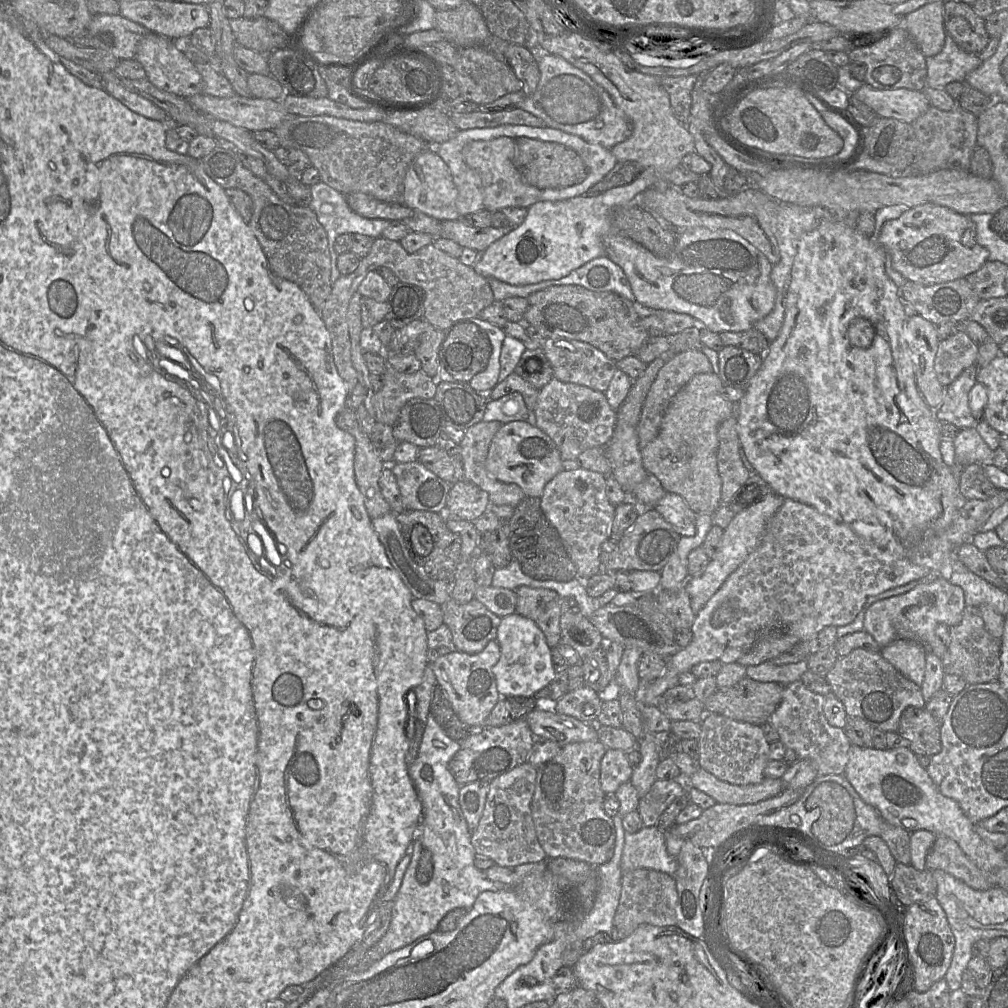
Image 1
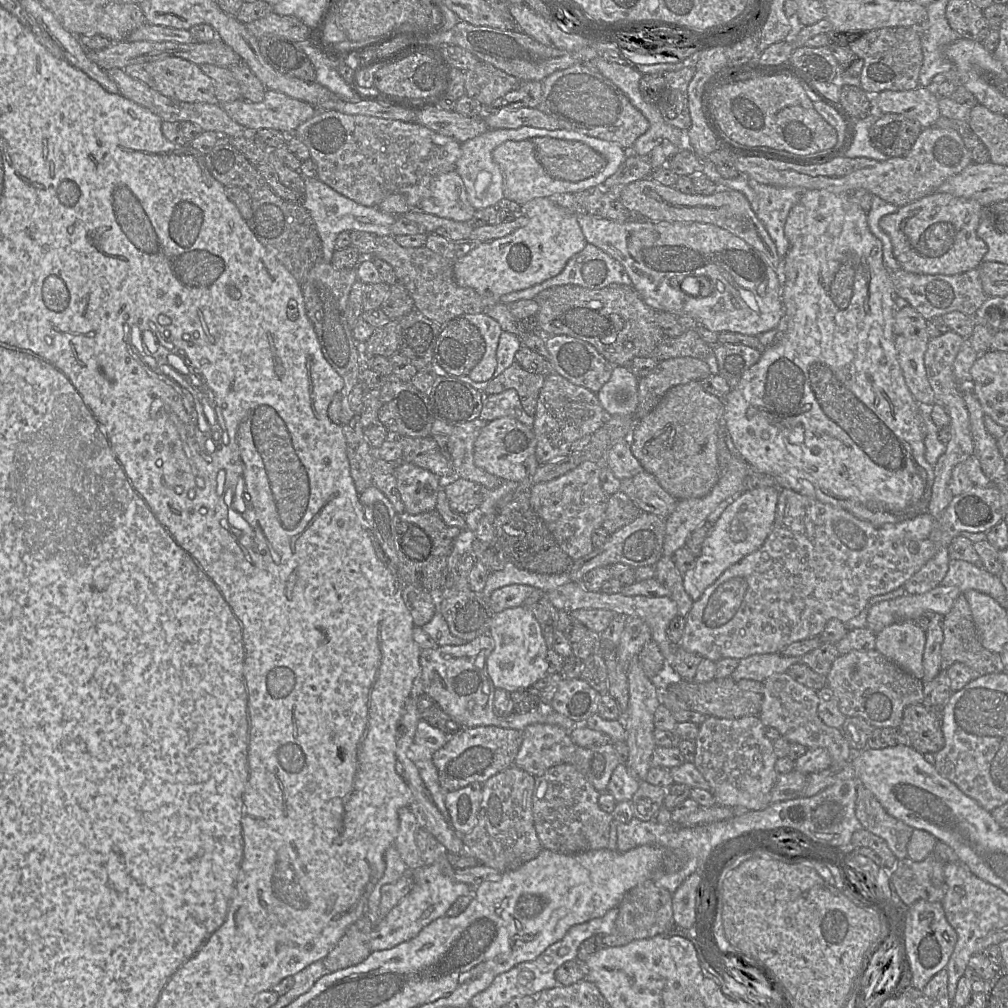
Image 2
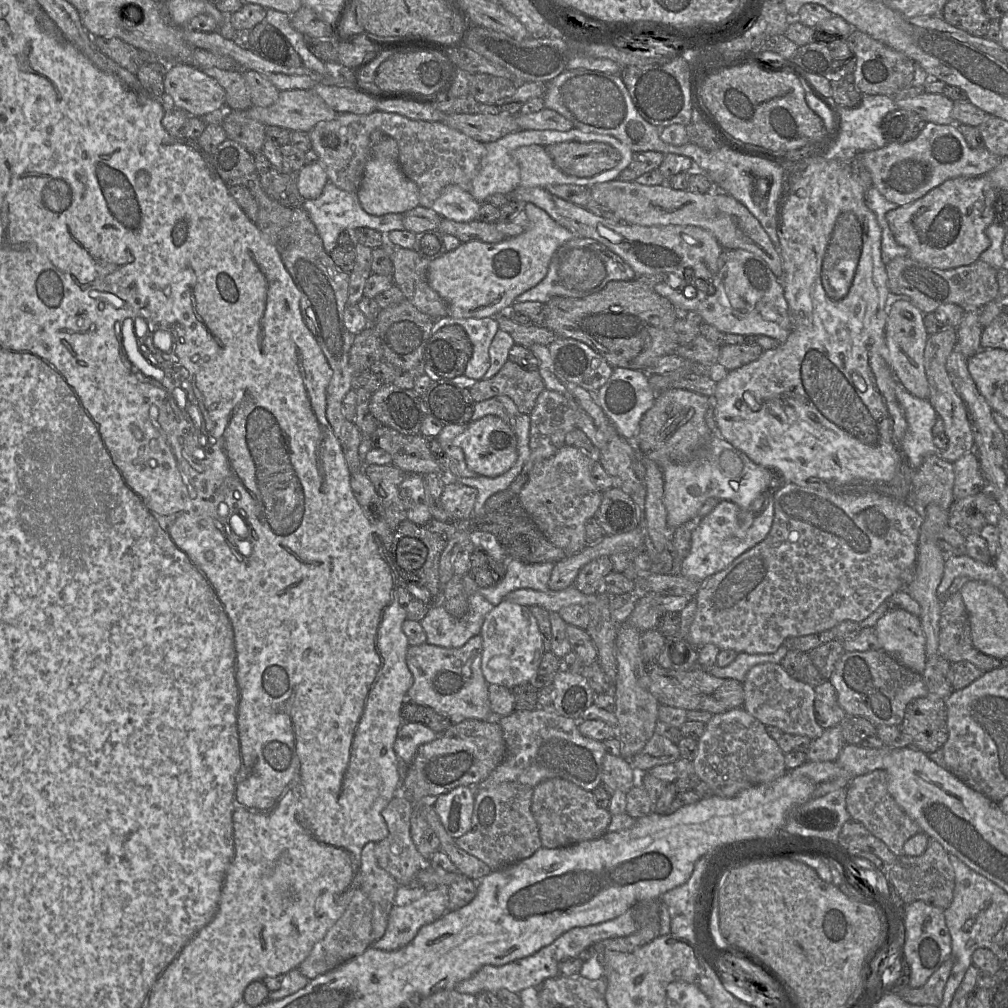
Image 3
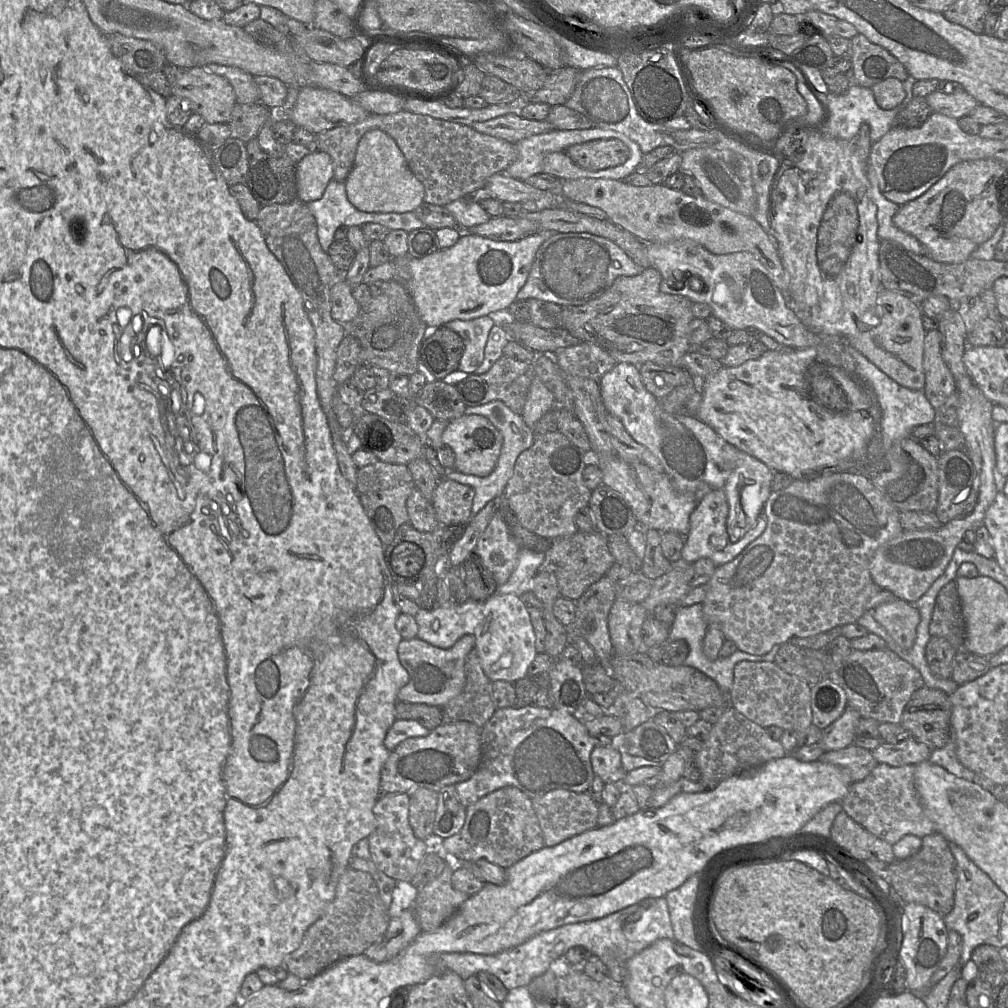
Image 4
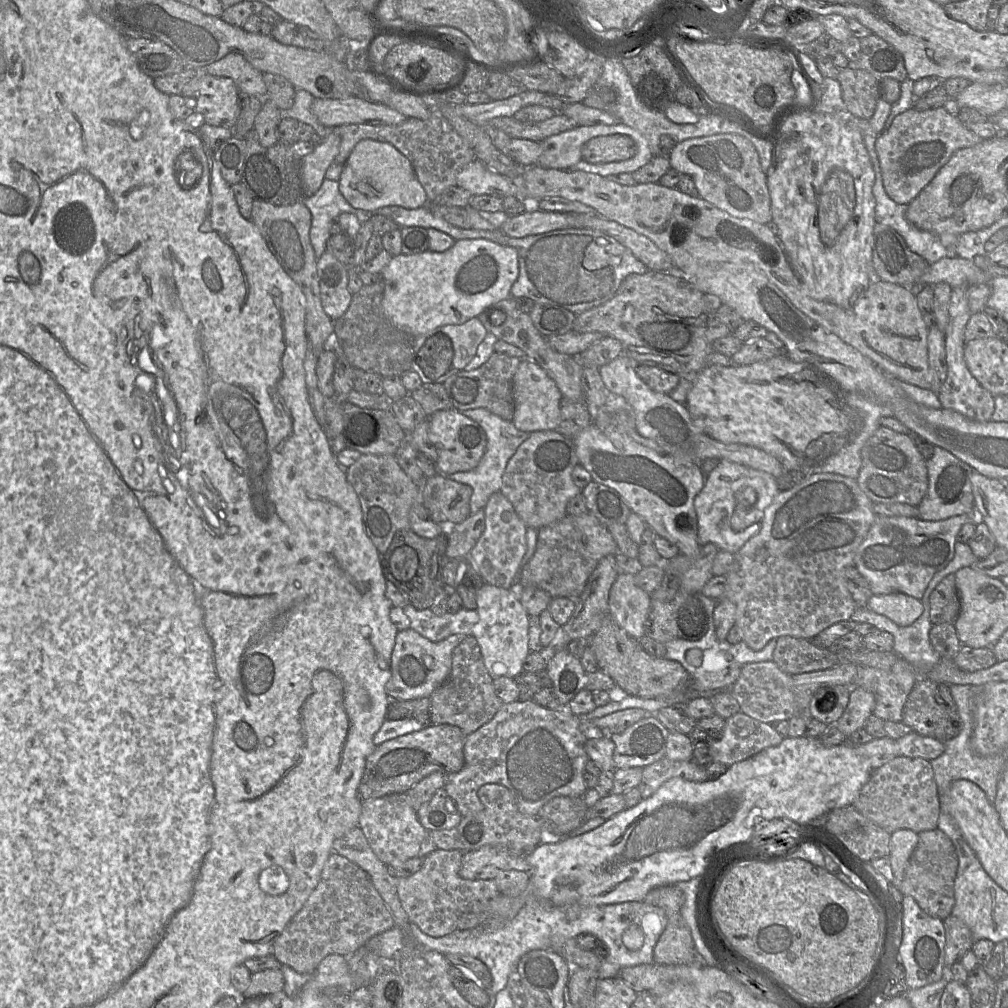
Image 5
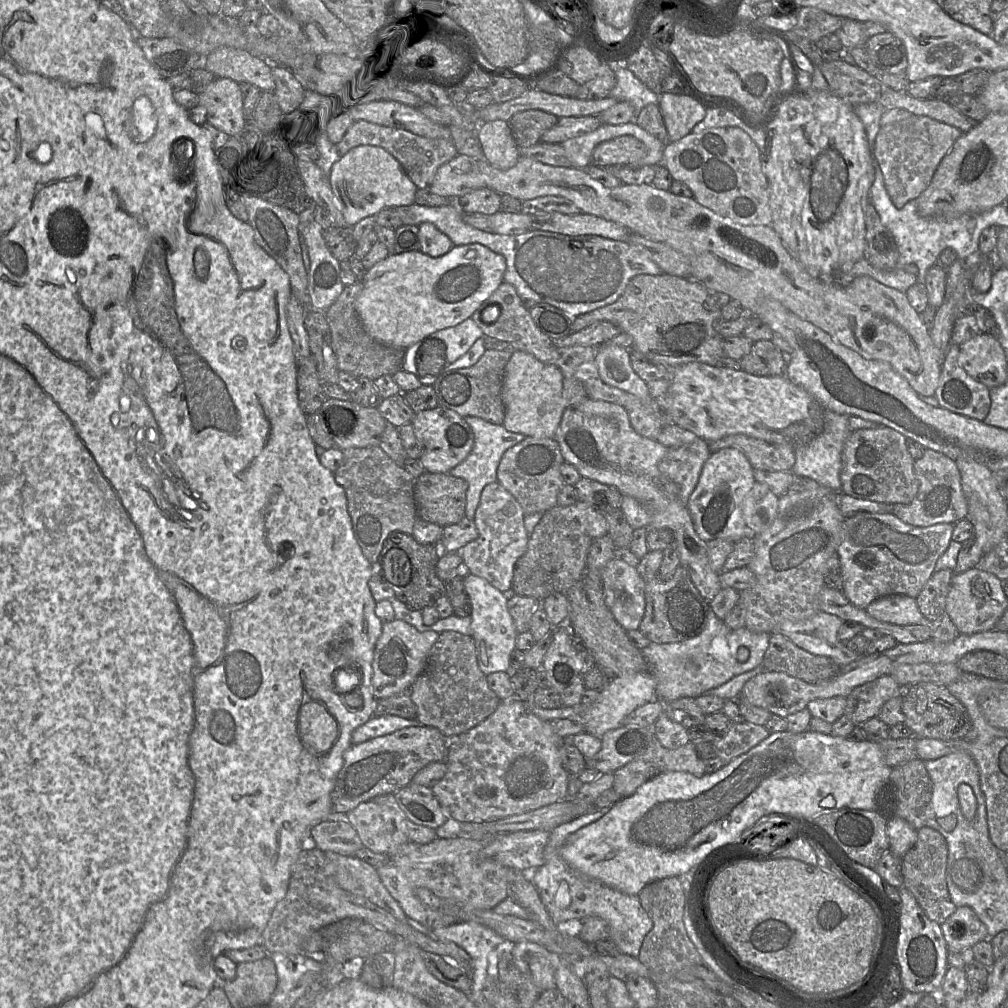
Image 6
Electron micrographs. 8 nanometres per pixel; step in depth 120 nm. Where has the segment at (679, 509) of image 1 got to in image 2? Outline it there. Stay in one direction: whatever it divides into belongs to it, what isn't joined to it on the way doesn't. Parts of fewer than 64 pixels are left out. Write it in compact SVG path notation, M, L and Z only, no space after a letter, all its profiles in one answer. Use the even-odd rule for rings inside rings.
M646 470L620 481L620 491L627 494L641 512L665 520L675 510L678 500L664 490L656 477Z

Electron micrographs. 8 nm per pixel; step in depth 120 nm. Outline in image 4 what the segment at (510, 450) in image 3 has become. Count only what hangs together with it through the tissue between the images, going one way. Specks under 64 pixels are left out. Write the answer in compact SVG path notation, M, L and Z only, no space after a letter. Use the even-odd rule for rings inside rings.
M464 414L450 421L442 434L442 440L455 454L455 470L480 477L490 475L495 469L503 445L501 432L482 415Z

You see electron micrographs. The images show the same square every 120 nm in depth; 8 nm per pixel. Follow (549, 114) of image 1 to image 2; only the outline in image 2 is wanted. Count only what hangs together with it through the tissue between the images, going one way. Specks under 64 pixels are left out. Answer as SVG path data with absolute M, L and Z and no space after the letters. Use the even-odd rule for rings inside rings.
M576 64L547 76L542 83L542 98L538 110L555 118L560 126L598 139L618 143L631 148L638 137L649 129L649 121L634 107L624 93L590 64Z

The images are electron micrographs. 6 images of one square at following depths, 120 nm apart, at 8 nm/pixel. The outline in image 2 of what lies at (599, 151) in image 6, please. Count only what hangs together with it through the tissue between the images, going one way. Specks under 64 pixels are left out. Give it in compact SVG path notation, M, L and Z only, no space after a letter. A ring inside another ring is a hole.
M550 137L531 140L535 155L545 172L552 178L578 182L597 175L606 166L606 159L588 145Z

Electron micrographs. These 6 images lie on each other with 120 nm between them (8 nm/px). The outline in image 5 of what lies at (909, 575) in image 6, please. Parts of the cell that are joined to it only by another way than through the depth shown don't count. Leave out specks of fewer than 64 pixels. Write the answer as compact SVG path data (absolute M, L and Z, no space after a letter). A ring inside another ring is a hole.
M975 513L940 521L877 516L856 552L854 567L868 582L872 595L902 593L920 600L934 574L953 559L960 529L972 521L979 522Z

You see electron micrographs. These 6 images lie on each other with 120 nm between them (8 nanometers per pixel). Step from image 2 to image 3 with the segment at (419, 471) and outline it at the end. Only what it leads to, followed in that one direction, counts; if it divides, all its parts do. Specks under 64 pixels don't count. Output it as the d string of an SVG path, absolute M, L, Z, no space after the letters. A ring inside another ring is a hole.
M406 474L400 485L400 495L409 521L425 524L432 519L422 475Z

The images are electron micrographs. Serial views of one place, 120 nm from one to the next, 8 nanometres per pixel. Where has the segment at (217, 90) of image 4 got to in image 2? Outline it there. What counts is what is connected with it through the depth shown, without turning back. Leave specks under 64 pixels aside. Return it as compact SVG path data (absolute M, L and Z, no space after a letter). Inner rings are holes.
M179 57L149 62L154 88L182 102L216 103L213 81L199 65Z

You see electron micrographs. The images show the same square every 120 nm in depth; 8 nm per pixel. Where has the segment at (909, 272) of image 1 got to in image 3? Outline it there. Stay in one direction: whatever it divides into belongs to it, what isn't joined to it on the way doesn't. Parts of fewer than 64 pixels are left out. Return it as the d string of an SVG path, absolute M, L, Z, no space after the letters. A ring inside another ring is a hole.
M986 175L949 179L912 204L889 211L886 220L896 242L908 249L908 256L913 260L941 270L967 266L976 262L990 246L986 229L994 223L997 192Z

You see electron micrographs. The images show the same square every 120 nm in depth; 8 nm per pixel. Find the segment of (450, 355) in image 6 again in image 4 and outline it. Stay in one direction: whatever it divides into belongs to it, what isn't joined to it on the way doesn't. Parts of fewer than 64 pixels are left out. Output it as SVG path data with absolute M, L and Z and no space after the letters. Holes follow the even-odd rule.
M489 315L472 320L452 320L445 324L464 341L465 350L459 363L459 370L472 374L482 364L489 332L494 325L495 322Z

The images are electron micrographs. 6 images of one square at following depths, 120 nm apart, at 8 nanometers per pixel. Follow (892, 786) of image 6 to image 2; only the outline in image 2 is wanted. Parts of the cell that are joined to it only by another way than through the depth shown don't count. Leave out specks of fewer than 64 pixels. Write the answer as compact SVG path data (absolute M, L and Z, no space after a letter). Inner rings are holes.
M859 782L855 815L864 829L885 840L898 860L908 857L907 845L914 829L888 814L872 792Z

